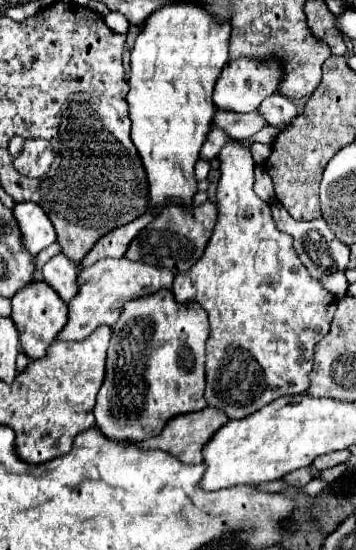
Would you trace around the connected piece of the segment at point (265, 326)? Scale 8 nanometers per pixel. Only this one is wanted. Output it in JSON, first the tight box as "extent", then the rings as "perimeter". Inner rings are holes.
{"extent":[173,140,337,418],"perimeter":[[[231,140],[221,154],[221,178],[217,184],[217,208],[219,220],[215,224],[213,236],[207,244],[201,260],[185,274],[177,274],[173,284],[173,294],[179,304],[195,302],[199,304],[211,324],[211,336],[207,340],[207,404],[213,408],[223,408],[229,418],[245,418],[259,408],[267,406],[285,394],[303,394],[309,388],[309,372],[313,370],[313,348],[329,332],[333,314],[337,310],[337,296],[327,292],[319,280],[313,280],[303,262],[299,260],[291,236],[277,230],[271,208],[253,192],[253,170],[255,162],[247,148],[237,140]],[[261,242],[275,244],[275,262],[269,272],[255,270],[255,256]],[[233,288],[235,294],[227,294]]]}

